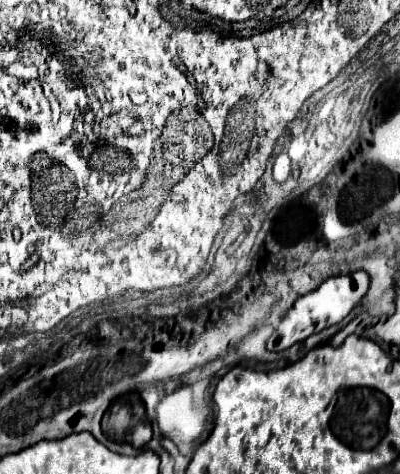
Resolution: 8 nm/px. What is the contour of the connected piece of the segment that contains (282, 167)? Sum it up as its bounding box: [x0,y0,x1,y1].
[273,153,291,183]

